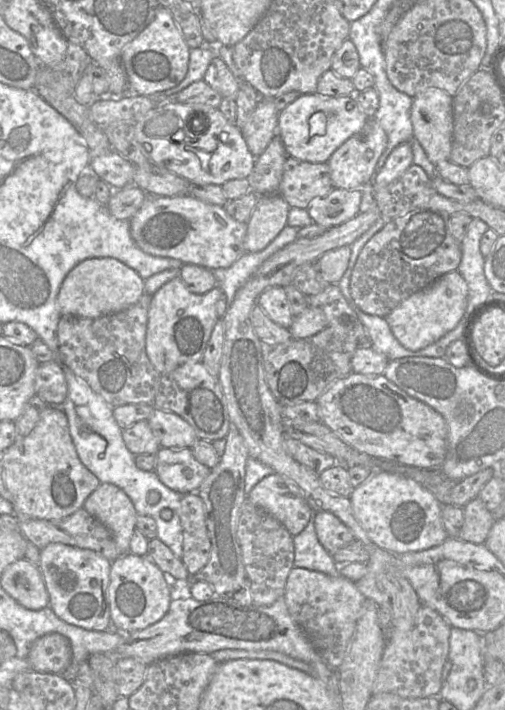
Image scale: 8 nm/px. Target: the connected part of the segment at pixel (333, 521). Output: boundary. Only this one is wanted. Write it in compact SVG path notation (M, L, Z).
M316 512L314 526L319 542L331 555L354 540L350 529L331 512Z

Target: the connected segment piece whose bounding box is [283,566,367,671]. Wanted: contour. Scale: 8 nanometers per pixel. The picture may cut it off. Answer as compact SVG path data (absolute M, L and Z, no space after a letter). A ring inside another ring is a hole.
M294 566L288 575L283 598L293 620L322 659L337 671L347 654L360 612L367 600L357 589L355 582L340 574L330 576Z

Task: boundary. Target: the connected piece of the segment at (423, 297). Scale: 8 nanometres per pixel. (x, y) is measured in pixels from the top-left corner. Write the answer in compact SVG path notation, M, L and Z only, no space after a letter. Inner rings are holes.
M454 270L402 301L386 316L386 320L399 343L408 350L417 351L453 330L465 316L467 304L467 282L458 270Z

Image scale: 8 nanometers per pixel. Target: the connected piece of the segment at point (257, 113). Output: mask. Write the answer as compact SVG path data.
M261 98L255 111L250 116L245 126L241 129L244 140L253 156L258 157L261 155L273 137L278 134L278 118L279 111L274 103L274 99Z

